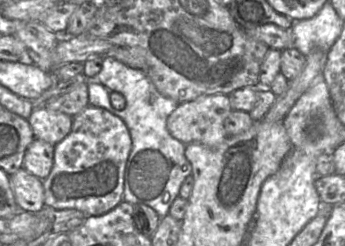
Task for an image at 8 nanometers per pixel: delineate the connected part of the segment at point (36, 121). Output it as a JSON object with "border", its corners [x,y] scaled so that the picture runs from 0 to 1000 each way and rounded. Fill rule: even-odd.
{"border":[[[107,427],[81,480],[81,496],[101,561],[162,589],[203,541],[212,476],[139,447],[125,427]]]}

